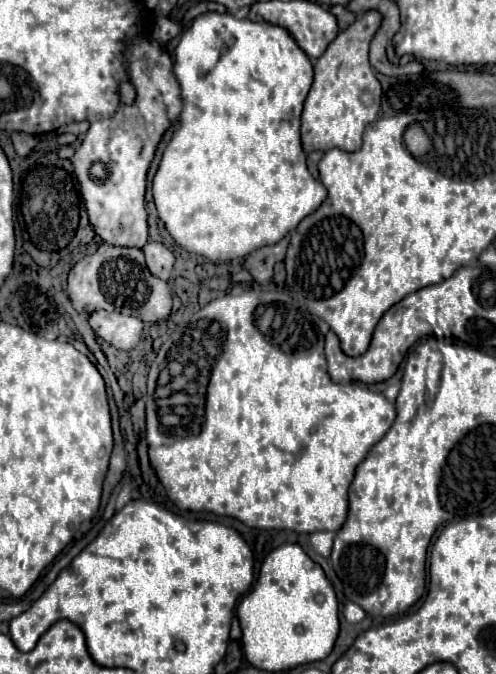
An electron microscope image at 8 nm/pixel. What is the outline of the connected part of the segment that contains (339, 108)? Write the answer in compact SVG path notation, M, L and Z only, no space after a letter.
M378 11L360 15L346 31L328 45L324 55L314 65L314 83L304 101L300 139L304 151L328 151L332 147L356 151L362 145L362 133L380 111L380 83L368 61L368 45L382 23Z

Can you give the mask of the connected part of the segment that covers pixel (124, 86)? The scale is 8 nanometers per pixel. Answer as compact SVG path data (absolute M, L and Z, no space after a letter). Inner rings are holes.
M122 81L120 85L118 85L118 95L120 95L120 99L124 101L124 103L134 103L134 99L136 99L136 91L134 91L134 87L128 83L128 81Z

